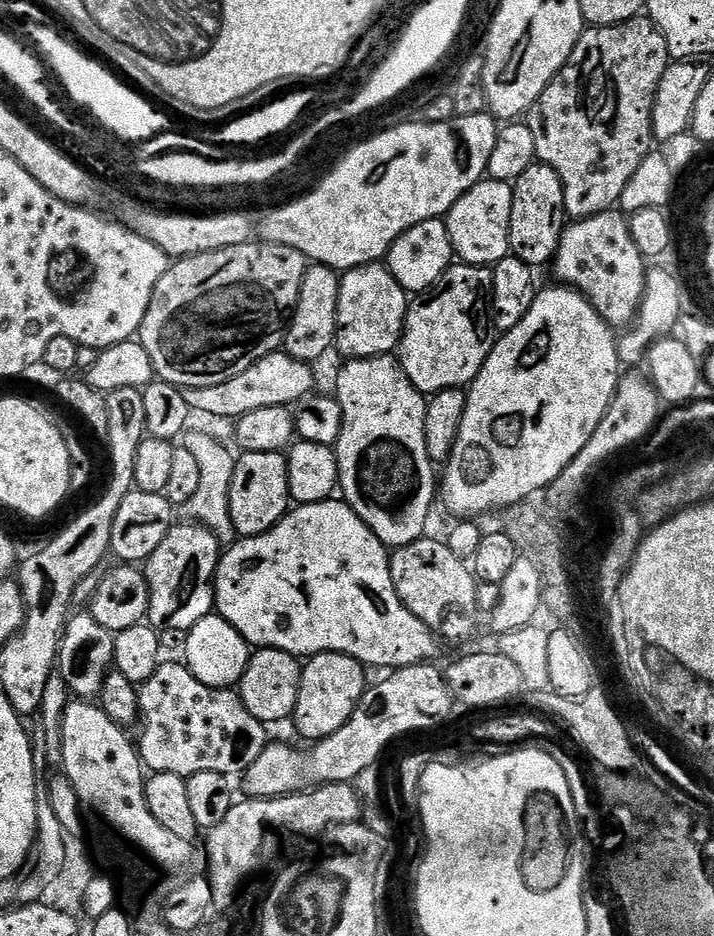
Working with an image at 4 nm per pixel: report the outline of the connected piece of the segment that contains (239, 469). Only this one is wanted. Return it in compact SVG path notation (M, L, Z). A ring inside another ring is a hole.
M244 452L237 459L229 492L230 518L237 537L257 536L269 530L290 511L288 458L284 452Z

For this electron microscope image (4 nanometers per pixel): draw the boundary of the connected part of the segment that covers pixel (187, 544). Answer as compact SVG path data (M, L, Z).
M199 522L173 524L166 542L146 561L150 602L147 623L153 628L190 631L202 618L213 615L216 607L216 571L220 565L222 543L211 529Z

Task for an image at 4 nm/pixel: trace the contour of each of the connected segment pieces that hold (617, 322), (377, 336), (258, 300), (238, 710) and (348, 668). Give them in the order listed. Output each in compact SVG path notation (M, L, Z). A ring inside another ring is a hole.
M619 211L603 212L565 227L560 235L554 269L561 285L574 288L592 301L613 329L624 330L637 319L644 298L646 257L634 246L628 220Z
M383 263L347 269L340 278L335 351L340 351L344 358L354 360L395 353L400 337L404 335L404 319L408 316L409 303L409 293Z
M249 242L226 246L198 256L186 256L169 263L166 274L158 282L138 333L155 375L175 388L202 388L230 382L230 378L250 370L254 362L272 352L281 351L290 313L295 309L302 280L310 267L304 255L290 246L267 242Z
M161 663L158 670L149 680L138 688L140 694L140 719L144 724L138 739L138 751L141 761L149 773L163 774L165 776L190 777L194 774L222 774L229 778L239 777L254 761L258 754L268 747L270 737L269 729L242 702L239 691L232 688L211 688L198 678L188 668L187 664Z
M323 652L311 657L301 667L296 708L290 717L291 723L296 723L297 734L307 742L315 742L342 730L342 726L350 722L366 691L364 672L365 665L346 654Z

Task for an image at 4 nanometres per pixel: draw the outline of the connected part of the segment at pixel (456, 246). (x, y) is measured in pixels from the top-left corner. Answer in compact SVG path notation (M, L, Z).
M483 179L478 181L454 206L446 217L450 230L453 253L465 264L475 264L477 268L495 266L499 260L510 255L508 235L510 234L510 214L512 213L512 184L507 180Z

